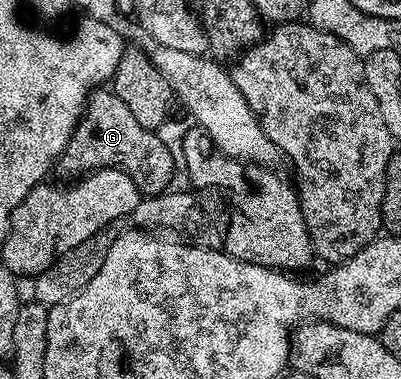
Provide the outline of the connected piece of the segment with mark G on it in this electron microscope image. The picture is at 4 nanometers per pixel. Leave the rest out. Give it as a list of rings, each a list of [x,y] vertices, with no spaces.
[[[98,87],[89,94],[79,123],[67,147],[57,158],[55,173],[61,176],[58,178],[69,179],[74,175],[91,173],[95,169],[121,169],[131,175],[142,195],[164,194],[173,181],[173,153],[157,136],[154,130],[136,121],[127,103],[123,103],[123,99],[119,99],[116,93]]]

